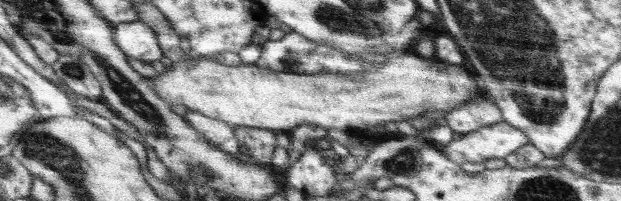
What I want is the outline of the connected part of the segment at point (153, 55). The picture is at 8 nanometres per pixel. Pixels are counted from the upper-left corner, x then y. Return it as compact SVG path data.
M140 20L114 25L113 36L119 50L128 57L148 63L165 61L154 30Z

